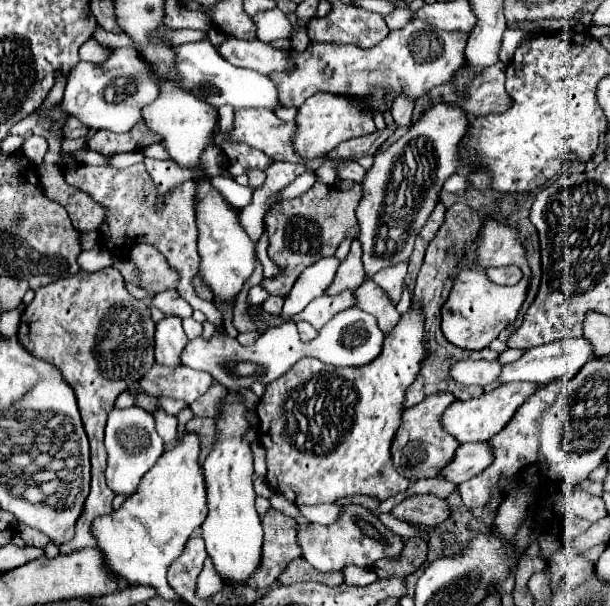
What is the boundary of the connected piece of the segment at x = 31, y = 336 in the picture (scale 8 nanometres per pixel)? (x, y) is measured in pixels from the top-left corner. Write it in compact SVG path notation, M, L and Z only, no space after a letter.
M106 267L94 273L78 271L68 279L40 287L34 301L24 309L18 339L26 351L60 369L62 377L76 393L82 423L90 439L90 495L76 521L76 537L60 545L60 553L96 547L90 525L96 517L112 511L112 499L116 497L104 479L106 417L108 411L112 411L116 397L130 385L136 385L140 375L154 365L154 321L146 303L126 291L122 275L116 269Z

